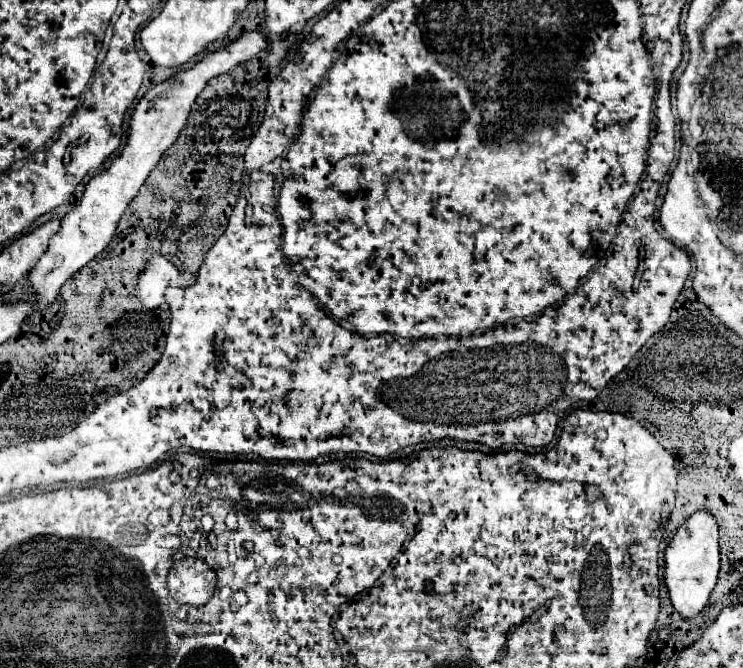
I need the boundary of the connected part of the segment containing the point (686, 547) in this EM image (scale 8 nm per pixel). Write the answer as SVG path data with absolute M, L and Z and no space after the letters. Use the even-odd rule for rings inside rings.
M700 509L700 511L692 513L676 529L672 541L668 543L668 547L664 551L664 561L666 561L664 583L668 587L668 595L670 595L674 609L686 619L698 615L704 609L704 605L708 603L708 597L716 585L718 569L720 569L718 523L708 509Z

